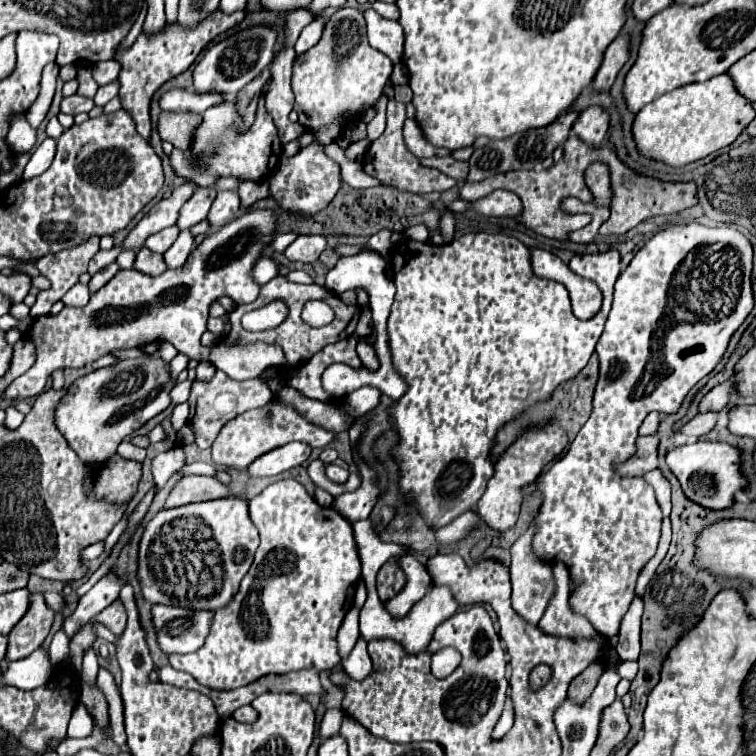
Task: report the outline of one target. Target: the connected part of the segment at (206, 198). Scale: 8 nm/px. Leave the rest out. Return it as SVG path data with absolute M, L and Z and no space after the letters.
M198 188L194 192L194 196L182 206L176 226L180 230L186 230L186 228L192 228L194 224L202 222L208 216L208 210L210 210L214 198L216 198L216 190L214 188Z

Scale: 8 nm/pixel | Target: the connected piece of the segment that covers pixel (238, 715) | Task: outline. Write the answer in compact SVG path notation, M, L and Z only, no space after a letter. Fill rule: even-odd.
M242 706L242 708L234 710L232 718L234 718L236 722L254 722L254 720L256 720L256 710L254 710L252 706Z

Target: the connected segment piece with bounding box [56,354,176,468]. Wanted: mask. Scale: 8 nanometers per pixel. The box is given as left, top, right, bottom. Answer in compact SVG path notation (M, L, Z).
M156 354L120 360L112 366L86 374L70 386L70 392L56 408L56 426L82 462L98 468L116 454L124 436L132 434L152 416L170 406L170 390L174 386L176 380L170 378L166 362Z

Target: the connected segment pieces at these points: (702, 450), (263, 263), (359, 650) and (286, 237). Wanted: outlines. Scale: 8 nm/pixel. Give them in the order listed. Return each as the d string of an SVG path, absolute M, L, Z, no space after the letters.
M698 440L694 444L680 446L666 454L666 462L674 476L680 480L686 498L698 502L710 510L724 510L734 504L734 496L748 488L748 478L742 474L742 452L740 448L718 442L718 440Z
M262 256L262 258L256 262L256 266L254 266L254 270L252 270L252 276L254 276L254 280L256 280L258 284L266 284L266 282L270 282L272 278L278 276L278 264L276 264L270 256Z
M360 636L352 652L342 660L342 668L354 680L364 680L372 672L372 660L366 650L366 640Z
M294 232L278 234L278 236L274 238L274 242L270 244L270 248L272 248L272 250L276 250L276 252L284 252L284 250L286 250L286 246L290 246L290 242L292 242L296 236L298 236L298 234L294 234Z

